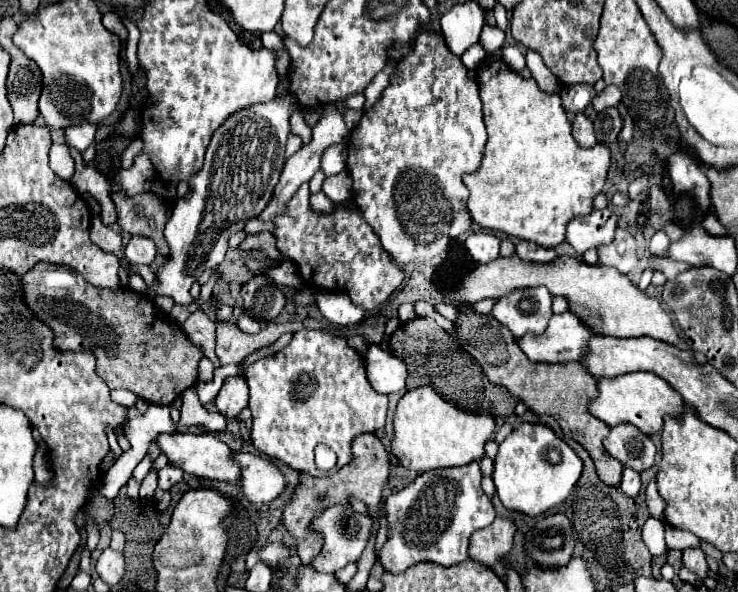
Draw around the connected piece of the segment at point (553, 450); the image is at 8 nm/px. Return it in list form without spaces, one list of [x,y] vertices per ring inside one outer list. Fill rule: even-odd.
[[[521,423],[499,445],[493,481],[499,499],[507,509],[525,515],[543,515],[547,509],[561,505],[571,495],[581,477],[581,471],[581,459],[551,431],[551,427],[541,423]]]

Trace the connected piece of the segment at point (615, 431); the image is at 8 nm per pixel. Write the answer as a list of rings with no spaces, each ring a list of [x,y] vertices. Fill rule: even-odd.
[[[621,423],[613,427],[603,445],[611,457],[615,457],[625,467],[631,467],[637,473],[653,467],[655,445],[635,425]]]

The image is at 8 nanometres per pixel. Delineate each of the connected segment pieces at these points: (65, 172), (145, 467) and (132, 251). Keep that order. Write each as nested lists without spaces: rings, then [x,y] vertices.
[[[53,145],[49,151],[49,167],[57,177],[69,181],[75,173],[75,161],[67,151],[67,145]]]
[[[145,457],[135,469],[133,469],[133,473],[131,473],[131,477],[137,481],[137,483],[141,483],[145,477],[147,477],[147,473],[149,473],[149,469],[151,469],[151,459],[149,457]]]
[[[131,237],[125,247],[125,257],[131,265],[151,265],[155,259],[155,243],[145,237]]]

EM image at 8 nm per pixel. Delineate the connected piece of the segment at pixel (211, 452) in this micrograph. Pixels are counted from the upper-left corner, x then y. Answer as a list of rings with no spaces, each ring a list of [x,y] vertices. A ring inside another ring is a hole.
[[[161,433],[155,437],[157,447],[163,455],[167,455],[169,465],[175,465],[179,469],[183,469],[185,473],[197,475],[197,477],[205,477],[205,479],[219,479],[219,481],[229,481],[235,483],[237,475],[241,473],[239,467],[231,461],[231,451],[229,447],[219,441],[215,435],[211,433]]]

